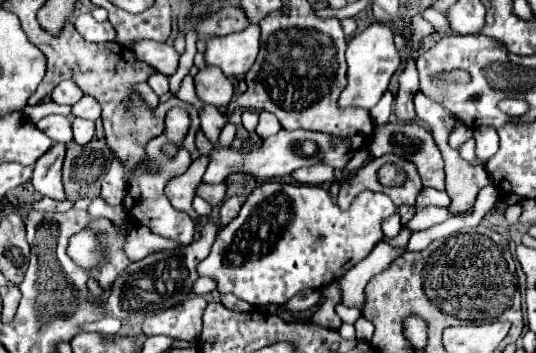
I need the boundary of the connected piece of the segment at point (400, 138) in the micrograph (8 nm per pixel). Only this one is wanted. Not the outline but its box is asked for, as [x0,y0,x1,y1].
[370,124,444,190]

